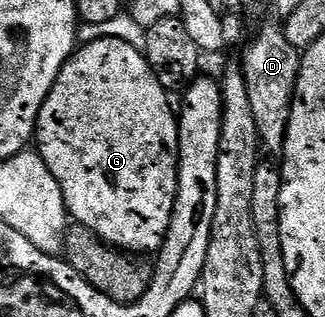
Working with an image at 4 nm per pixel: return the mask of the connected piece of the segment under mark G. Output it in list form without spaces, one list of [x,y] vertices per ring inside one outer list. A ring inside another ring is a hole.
[[[101,37],[90,45],[82,44],[80,48],[70,57],[68,63],[61,68],[61,74],[53,89],[47,95],[43,107],[37,116],[37,128],[35,130],[35,149],[41,154],[43,163],[55,175],[59,187],[63,191],[65,208],[68,216],[74,222],[83,227],[89,228],[105,244],[116,249],[124,250],[126,253],[136,255],[153,255],[165,242],[165,236],[171,223],[171,215],[177,198],[177,130],[179,128],[178,118],[175,116],[175,109],[169,106],[169,97],[161,86],[161,81],[156,77],[154,66],[149,64],[144,52],[137,49],[129,41],[121,37]]]

